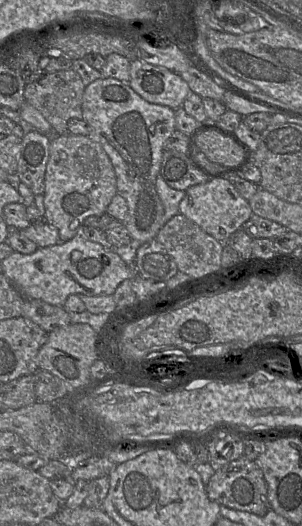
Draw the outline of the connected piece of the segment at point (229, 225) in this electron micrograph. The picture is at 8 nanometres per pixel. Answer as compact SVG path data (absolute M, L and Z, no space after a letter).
M228 178L208 180L188 188L185 193L179 204L179 213L219 242L226 242L253 215L248 200L238 193Z

